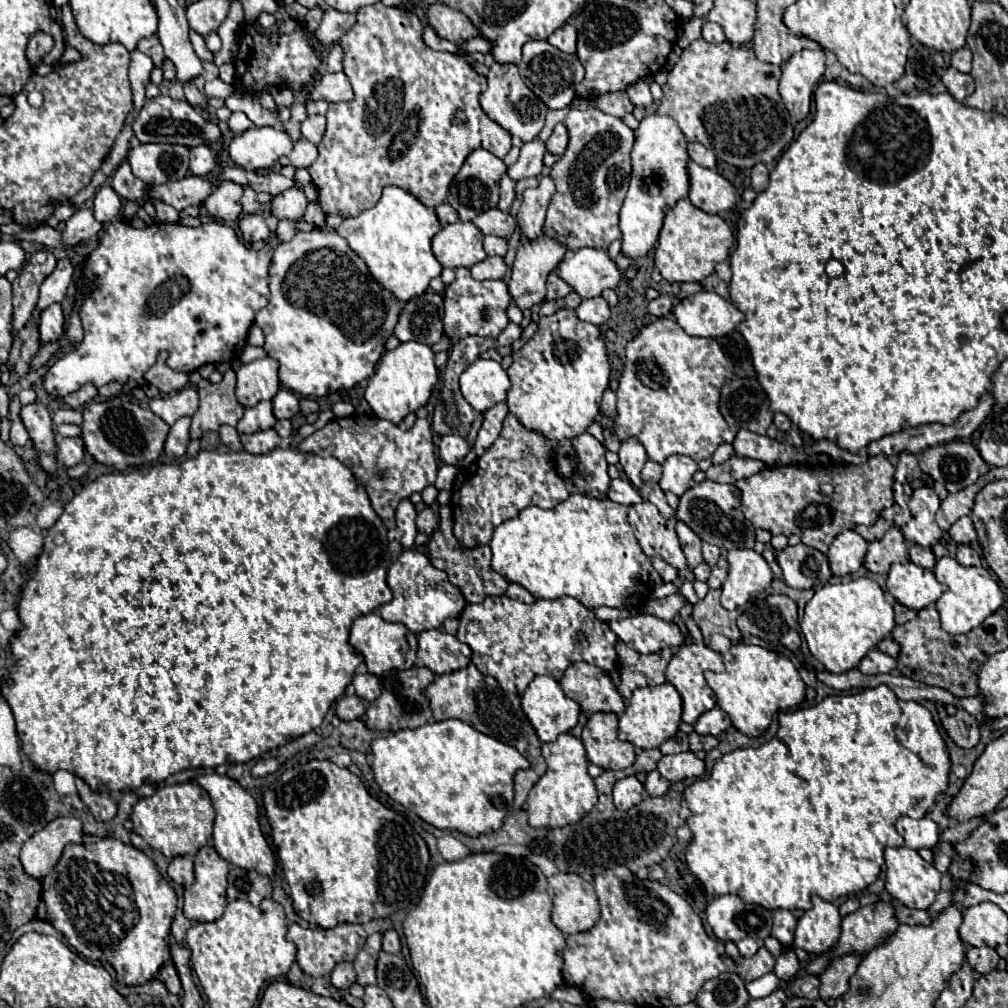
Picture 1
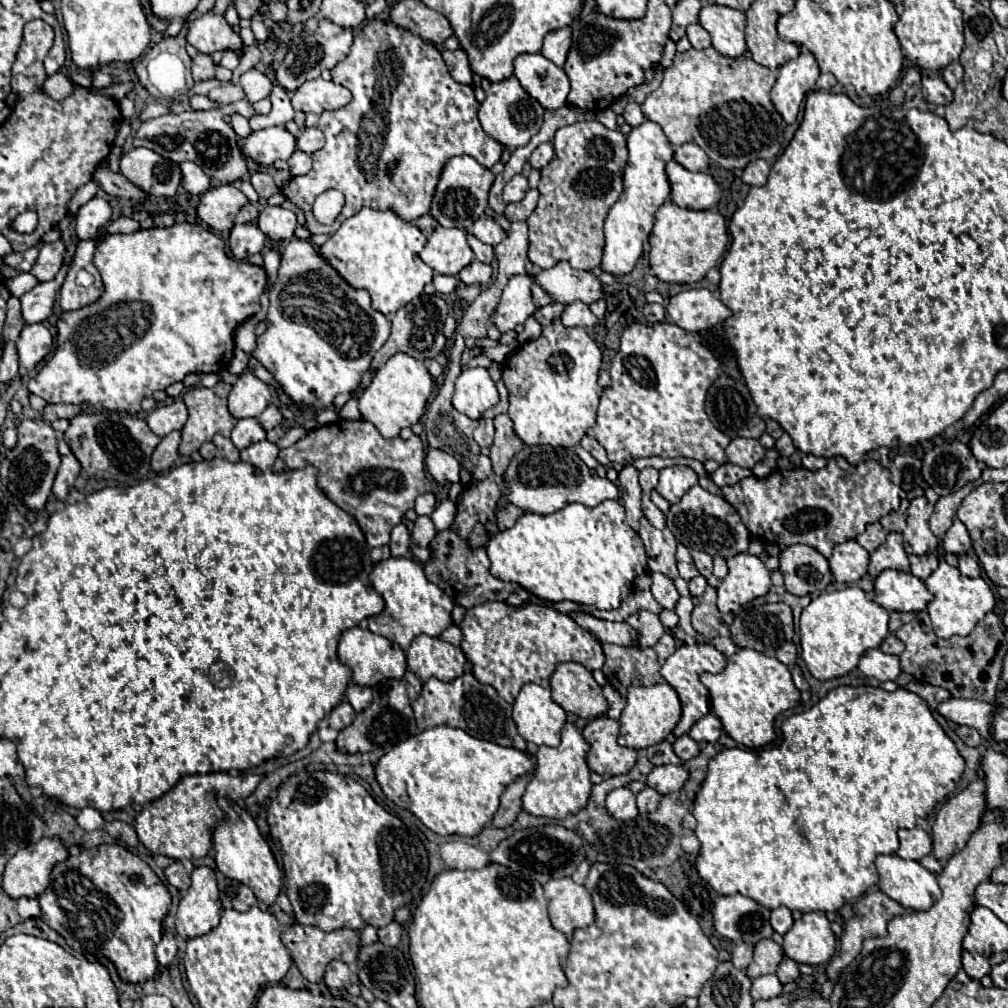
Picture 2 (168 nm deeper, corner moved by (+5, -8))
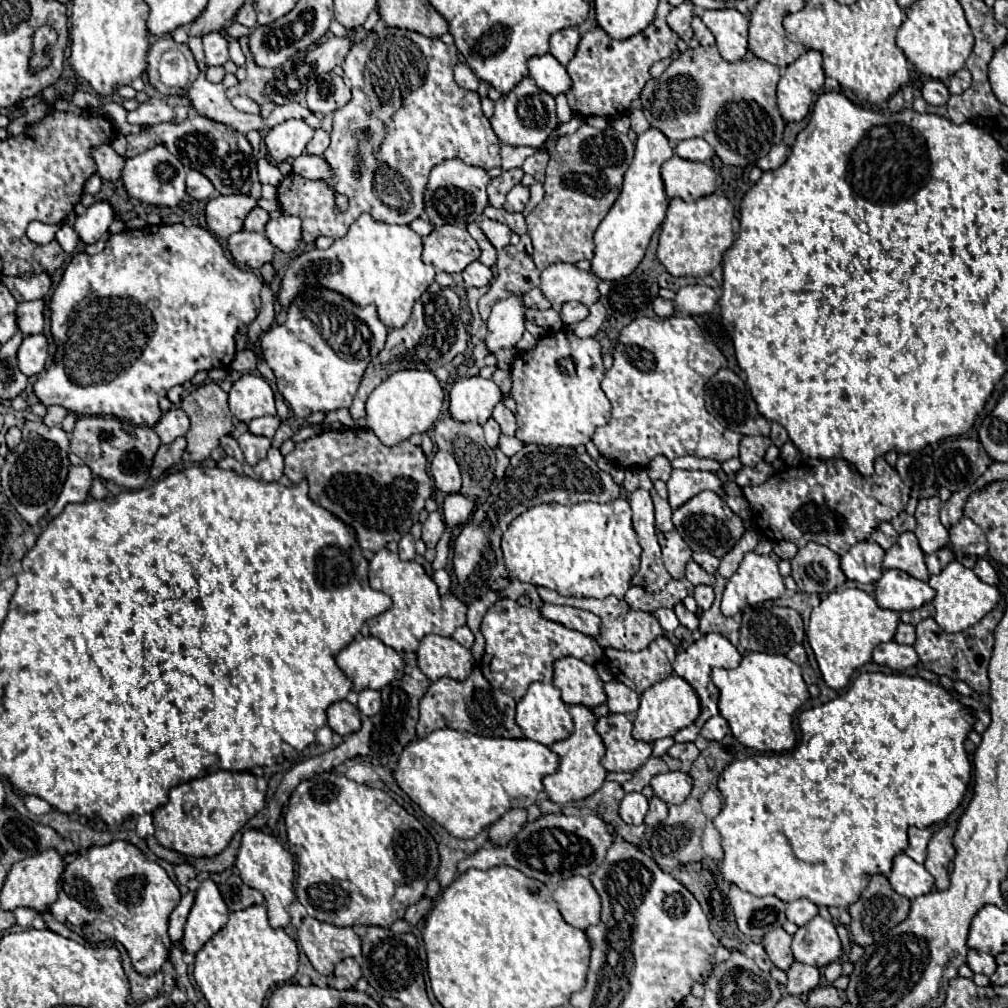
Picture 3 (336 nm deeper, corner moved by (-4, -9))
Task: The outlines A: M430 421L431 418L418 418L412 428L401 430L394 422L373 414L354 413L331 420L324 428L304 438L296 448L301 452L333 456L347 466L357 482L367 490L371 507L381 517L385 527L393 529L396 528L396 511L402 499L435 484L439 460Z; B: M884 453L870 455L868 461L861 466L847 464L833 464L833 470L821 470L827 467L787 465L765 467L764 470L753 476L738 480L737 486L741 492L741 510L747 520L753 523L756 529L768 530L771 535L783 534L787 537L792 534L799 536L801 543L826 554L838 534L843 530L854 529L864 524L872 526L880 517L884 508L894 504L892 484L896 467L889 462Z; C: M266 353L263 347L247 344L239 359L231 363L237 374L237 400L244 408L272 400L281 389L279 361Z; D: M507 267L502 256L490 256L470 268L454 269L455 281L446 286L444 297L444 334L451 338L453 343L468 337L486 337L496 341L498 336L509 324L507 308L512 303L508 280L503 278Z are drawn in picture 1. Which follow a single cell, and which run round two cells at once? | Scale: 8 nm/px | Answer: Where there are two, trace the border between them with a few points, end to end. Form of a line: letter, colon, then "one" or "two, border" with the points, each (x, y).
A: one
B: one
C: two, border (266, 355), (257, 357), (247, 363), (242, 363), (239, 359)
D: two, border (470, 269), (470, 273), (476, 279), (502, 279)

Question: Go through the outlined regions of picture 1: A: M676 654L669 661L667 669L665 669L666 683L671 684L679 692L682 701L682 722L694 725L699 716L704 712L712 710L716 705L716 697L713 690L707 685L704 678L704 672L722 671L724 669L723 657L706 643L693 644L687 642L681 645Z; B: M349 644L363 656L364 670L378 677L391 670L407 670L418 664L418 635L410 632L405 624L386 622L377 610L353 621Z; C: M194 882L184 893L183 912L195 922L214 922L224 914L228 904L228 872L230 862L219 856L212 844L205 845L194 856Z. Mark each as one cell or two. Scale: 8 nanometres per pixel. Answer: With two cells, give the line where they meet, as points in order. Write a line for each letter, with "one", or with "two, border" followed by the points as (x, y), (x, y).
A: one
B: one
C: one

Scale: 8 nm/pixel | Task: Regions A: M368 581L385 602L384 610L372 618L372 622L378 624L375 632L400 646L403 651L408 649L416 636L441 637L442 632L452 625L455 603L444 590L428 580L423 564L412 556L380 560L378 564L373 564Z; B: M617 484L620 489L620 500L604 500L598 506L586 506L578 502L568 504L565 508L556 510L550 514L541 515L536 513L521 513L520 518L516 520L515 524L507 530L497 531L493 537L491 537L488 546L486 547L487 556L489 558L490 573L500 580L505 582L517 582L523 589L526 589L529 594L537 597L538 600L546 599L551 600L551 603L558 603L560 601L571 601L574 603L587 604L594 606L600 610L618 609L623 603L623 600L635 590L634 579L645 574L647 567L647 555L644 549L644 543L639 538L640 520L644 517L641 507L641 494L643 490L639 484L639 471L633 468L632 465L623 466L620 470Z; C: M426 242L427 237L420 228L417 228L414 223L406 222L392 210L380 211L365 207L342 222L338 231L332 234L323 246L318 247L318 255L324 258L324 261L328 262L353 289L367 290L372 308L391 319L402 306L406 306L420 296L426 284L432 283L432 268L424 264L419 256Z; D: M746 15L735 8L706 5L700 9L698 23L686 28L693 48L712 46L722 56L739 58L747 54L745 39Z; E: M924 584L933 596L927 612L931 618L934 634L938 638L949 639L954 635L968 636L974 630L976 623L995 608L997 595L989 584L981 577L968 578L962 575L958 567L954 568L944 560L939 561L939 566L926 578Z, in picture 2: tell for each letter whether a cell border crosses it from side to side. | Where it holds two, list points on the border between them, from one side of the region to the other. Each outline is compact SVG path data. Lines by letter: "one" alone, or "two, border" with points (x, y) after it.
A: one
B: two, border (620, 500), (624, 508), (625, 521), (637, 534)
C: one
D: two, border (698, 22), (709, 35), (712, 45)
E: one

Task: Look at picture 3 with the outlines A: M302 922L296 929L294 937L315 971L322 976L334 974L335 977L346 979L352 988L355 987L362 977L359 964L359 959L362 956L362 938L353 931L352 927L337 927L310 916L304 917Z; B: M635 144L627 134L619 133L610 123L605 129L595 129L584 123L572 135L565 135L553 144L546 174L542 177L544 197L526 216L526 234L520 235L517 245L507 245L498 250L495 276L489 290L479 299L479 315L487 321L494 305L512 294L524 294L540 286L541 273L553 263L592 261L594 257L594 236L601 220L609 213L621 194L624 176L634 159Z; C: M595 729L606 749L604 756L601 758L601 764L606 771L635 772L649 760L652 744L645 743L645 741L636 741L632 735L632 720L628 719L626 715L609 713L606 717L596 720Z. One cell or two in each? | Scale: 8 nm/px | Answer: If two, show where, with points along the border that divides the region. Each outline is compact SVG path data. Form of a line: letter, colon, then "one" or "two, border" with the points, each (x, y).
A: two, border (358, 960), (352, 957), (343, 958), (333, 968), (334, 973)
B: two, border (526, 234), (531, 241), (533, 250), (532, 260), (541, 272)
C: one

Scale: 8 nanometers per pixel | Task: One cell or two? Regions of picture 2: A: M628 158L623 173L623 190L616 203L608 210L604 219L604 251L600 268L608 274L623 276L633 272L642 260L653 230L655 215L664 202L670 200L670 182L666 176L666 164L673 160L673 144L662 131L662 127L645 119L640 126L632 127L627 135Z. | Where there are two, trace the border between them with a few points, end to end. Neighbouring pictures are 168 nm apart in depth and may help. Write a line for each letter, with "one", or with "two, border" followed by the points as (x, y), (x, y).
A: one

